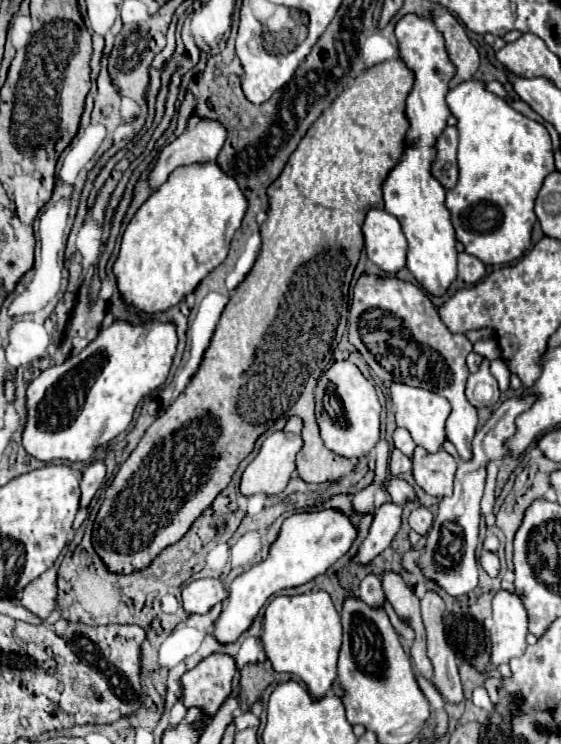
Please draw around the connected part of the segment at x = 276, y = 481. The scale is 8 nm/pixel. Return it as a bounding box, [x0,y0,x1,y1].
[240,432,304,496]

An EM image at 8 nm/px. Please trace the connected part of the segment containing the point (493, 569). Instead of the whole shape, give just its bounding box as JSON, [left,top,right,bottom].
[480,552,500,578]

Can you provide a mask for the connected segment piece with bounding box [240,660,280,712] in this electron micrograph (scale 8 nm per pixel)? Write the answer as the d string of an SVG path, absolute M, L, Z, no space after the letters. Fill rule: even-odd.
M268 660L244 666L240 670L240 710L250 710L262 696L262 690L274 682L280 682L280 674L272 670Z

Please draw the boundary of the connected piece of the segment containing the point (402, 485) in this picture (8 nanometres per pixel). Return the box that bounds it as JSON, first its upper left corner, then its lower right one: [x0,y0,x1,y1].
[388,478,416,506]

